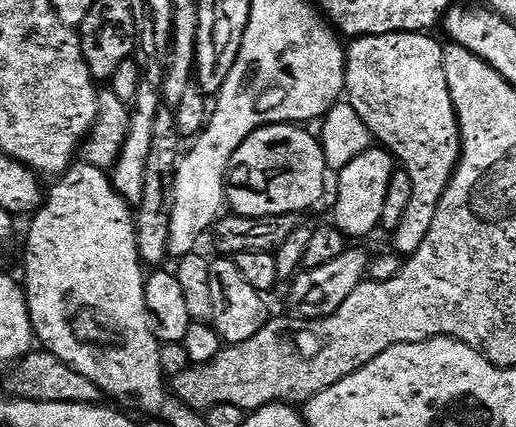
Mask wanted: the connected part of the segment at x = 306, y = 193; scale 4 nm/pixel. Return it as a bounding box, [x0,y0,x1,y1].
[226,124,328,217]

